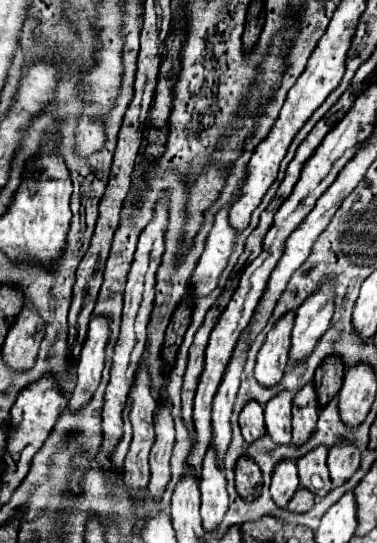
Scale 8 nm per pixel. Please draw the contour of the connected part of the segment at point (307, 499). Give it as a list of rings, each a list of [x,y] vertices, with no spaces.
[[[299,488],[295,496],[289,500],[287,508],[293,512],[307,512],[313,506],[313,500],[315,500],[313,492],[307,492],[307,488]]]

